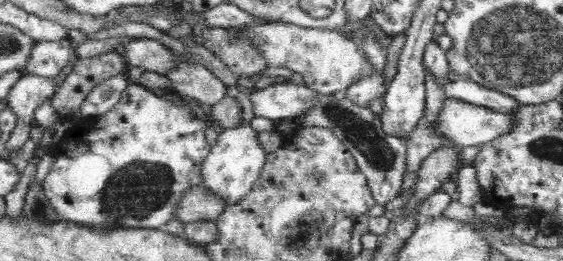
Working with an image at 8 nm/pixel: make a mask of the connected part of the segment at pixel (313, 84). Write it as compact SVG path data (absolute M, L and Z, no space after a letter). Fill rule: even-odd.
M257 18L257 25L245 27L257 41L260 51L267 59L267 67L288 67L300 73L306 86L325 95L349 89L363 77L375 75L375 66L371 64L362 47L336 31L328 29L305 28L300 25L280 21L268 21Z

